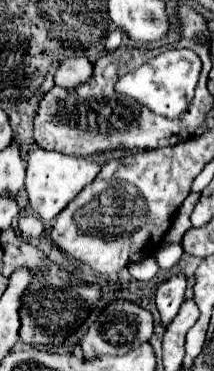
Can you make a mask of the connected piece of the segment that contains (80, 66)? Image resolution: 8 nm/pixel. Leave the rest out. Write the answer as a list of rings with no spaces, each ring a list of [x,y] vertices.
[[[72,57],[60,65],[54,81],[56,81],[56,85],[60,85],[64,89],[76,89],[90,81],[92,71],[94,69],[92,69],[92,63],[88,61],[88,57]]]

